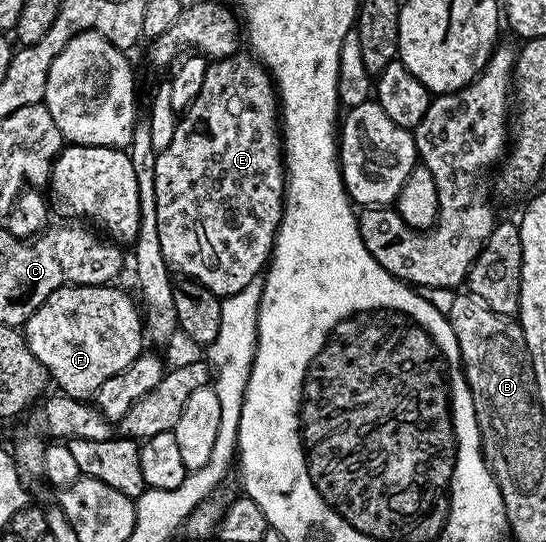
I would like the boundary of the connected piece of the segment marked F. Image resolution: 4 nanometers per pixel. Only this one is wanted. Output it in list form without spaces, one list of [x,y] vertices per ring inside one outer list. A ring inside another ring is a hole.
[[[116,285],[60,287],[25,321],[22,334],[30,353],[34,353],[63,394],[91,400],[102,381],[122,373],[145,350],[142,311],[133,299]]]

